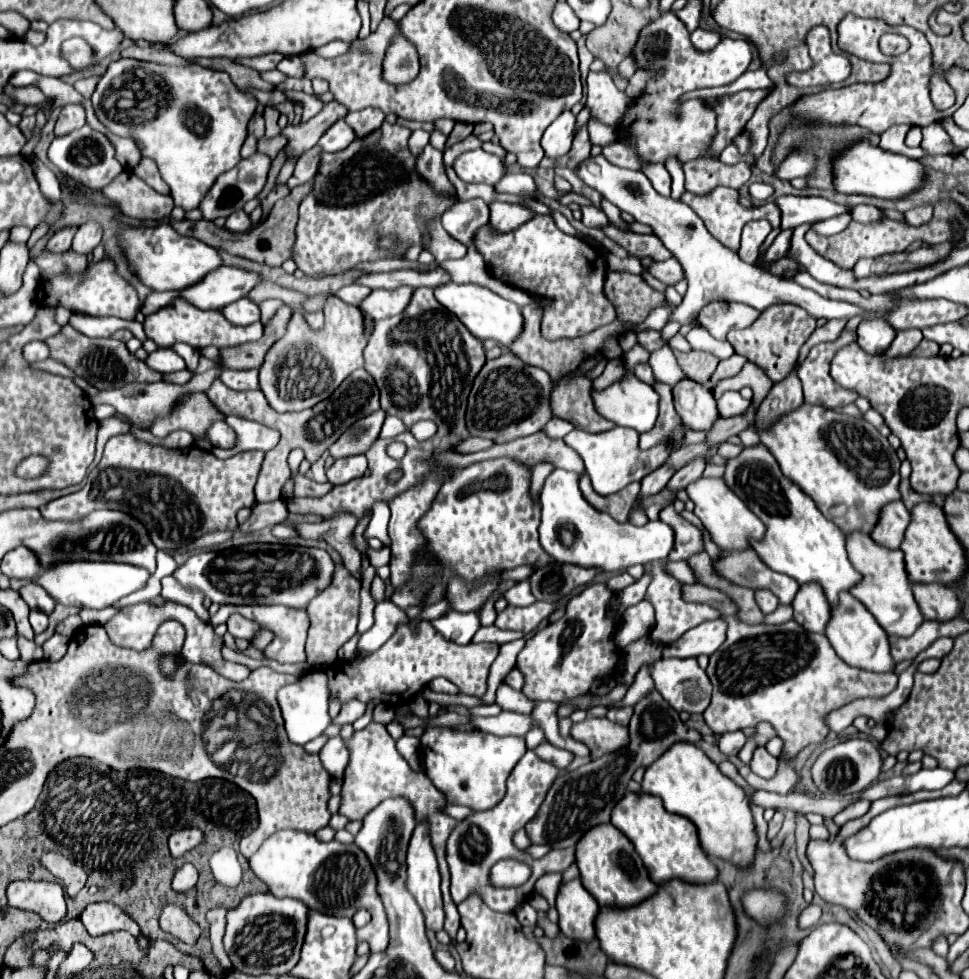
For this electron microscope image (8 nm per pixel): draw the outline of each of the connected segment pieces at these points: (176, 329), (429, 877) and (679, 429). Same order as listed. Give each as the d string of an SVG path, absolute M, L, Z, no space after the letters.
M176 298L170 306L146 316L144 320L144 332L148 338L152 338L158 348L170 348L176 342L186 342L192 348L200 350L206 346L226 348L226 346L240 346L246 342L256 342L260 336L264 336L262 322L254 322L250 326L236 326L228 322L220 310L200 310L194 304L188 304L184 298Z
M426 824L416 826L408 846L406 864L408 864L406 888L422 908L426 918L426 928L434 932L442 930L444 908L442 908L442 892L440 892L440 870L430 844Z
M658 382L654 388L660 394L660 416L658 416L656 426L650 432L640 434L640 448L648 450L656 444L666 444L668 450L672 452L684 444L686 426L674 408L672 388L668 384L662 384L662 382Z

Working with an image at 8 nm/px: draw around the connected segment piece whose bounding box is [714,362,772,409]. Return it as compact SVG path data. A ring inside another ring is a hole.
M748 362L740 374L732 376L732 378L726 378L722 382L718 382L714 386L714 398L720 398L722 392L726 390L740 390L740 394L746 398L746 400L752 400L752 390L750 388L744 388L744 386L750 386L754 394L754 407L757 409L760 402L764 400L766 394L772 388L772 380L768 380L768 376L764 374L764 370L752 362Z

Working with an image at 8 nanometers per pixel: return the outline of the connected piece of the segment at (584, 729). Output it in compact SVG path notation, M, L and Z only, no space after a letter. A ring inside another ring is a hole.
M586 718L572 724L570 736L584 742L590 748L592 758L600 758L628 744L628 726L610 722L608 718Z

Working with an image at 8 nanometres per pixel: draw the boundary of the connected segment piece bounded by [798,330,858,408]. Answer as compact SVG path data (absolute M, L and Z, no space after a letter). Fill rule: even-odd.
M844 330L836 342L818 344L810 350L806 360L798 368L798 378L804 388L804 400L808 404L818 404L824 408L840 408L858 398L856 392L850 392L846 388L838 386L828 374L830 360L834 358L834 354L842 346L846 346L854 340L856 340L856 334Z

